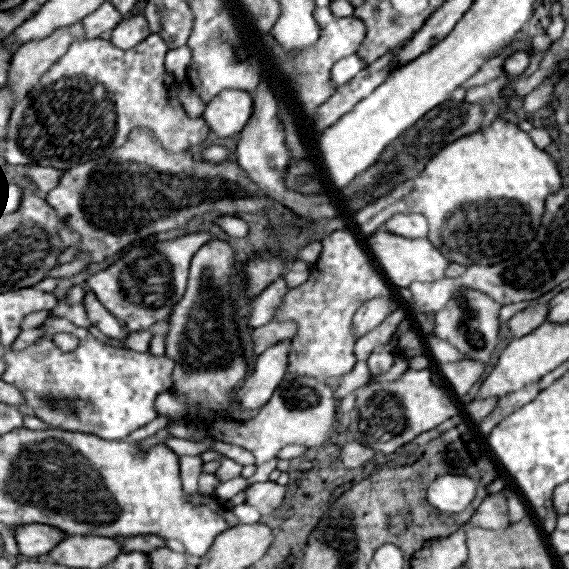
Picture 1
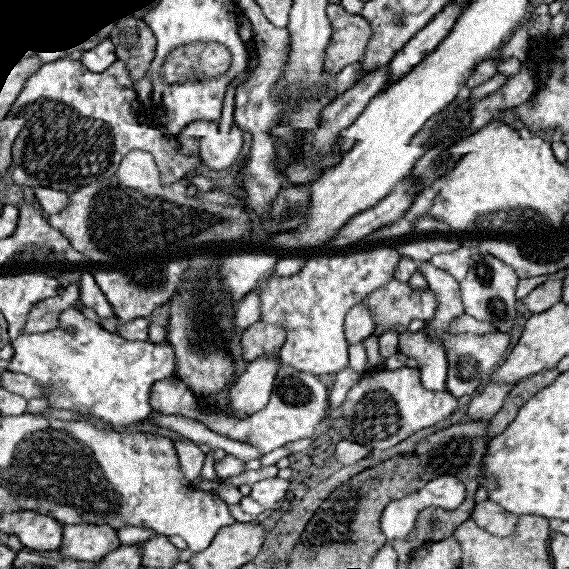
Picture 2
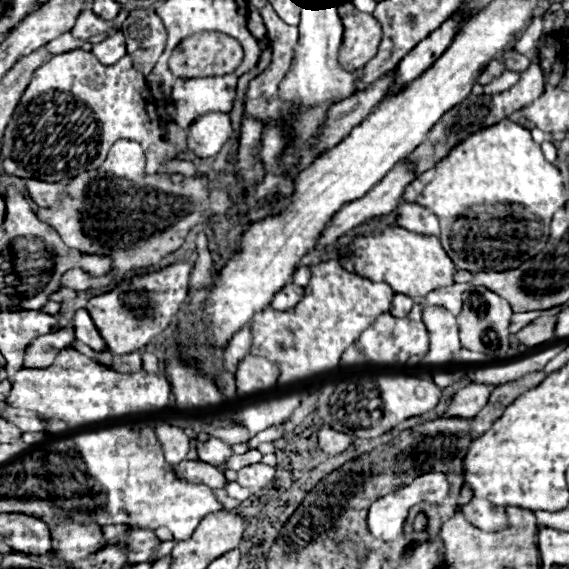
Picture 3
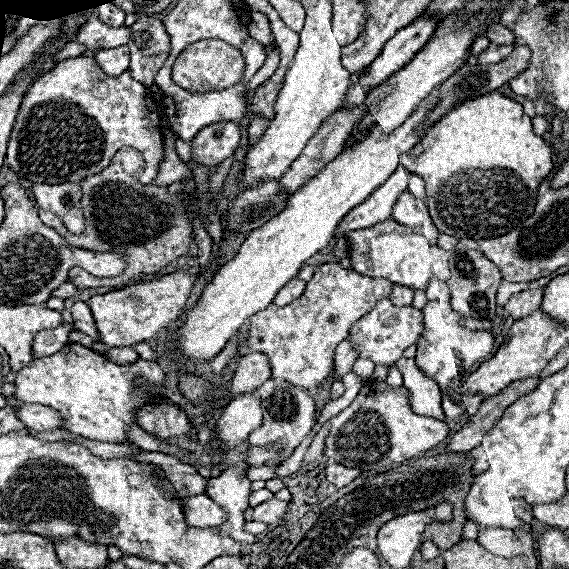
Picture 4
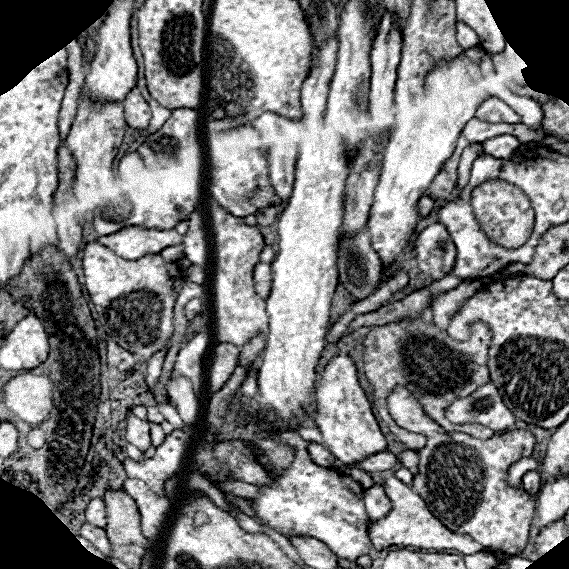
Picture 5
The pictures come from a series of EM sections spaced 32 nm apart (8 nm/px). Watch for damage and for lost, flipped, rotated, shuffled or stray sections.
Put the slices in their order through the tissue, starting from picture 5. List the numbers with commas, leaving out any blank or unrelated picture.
5, 4, 3, 2, 1

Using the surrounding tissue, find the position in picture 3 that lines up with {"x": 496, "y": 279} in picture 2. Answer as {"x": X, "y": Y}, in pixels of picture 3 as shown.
{"x": 491, "y": 314}

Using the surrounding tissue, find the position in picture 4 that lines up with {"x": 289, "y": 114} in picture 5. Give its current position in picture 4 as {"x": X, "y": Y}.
{"x": 407, "y": 162}

